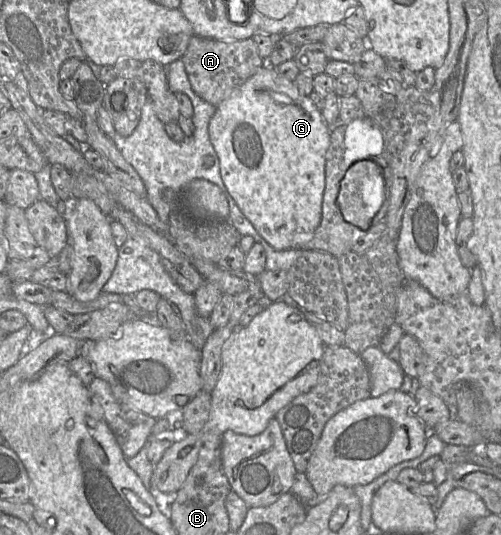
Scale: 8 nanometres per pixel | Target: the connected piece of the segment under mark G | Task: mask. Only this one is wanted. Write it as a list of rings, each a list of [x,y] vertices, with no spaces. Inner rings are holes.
[[[263,67],[216,107],[208,133],[220,160],[222,180],[258,234],[277,251],[302,249],[313,238],[322,218],[330,130],[321,111],[308,96],[299,93],[294,81]]]

